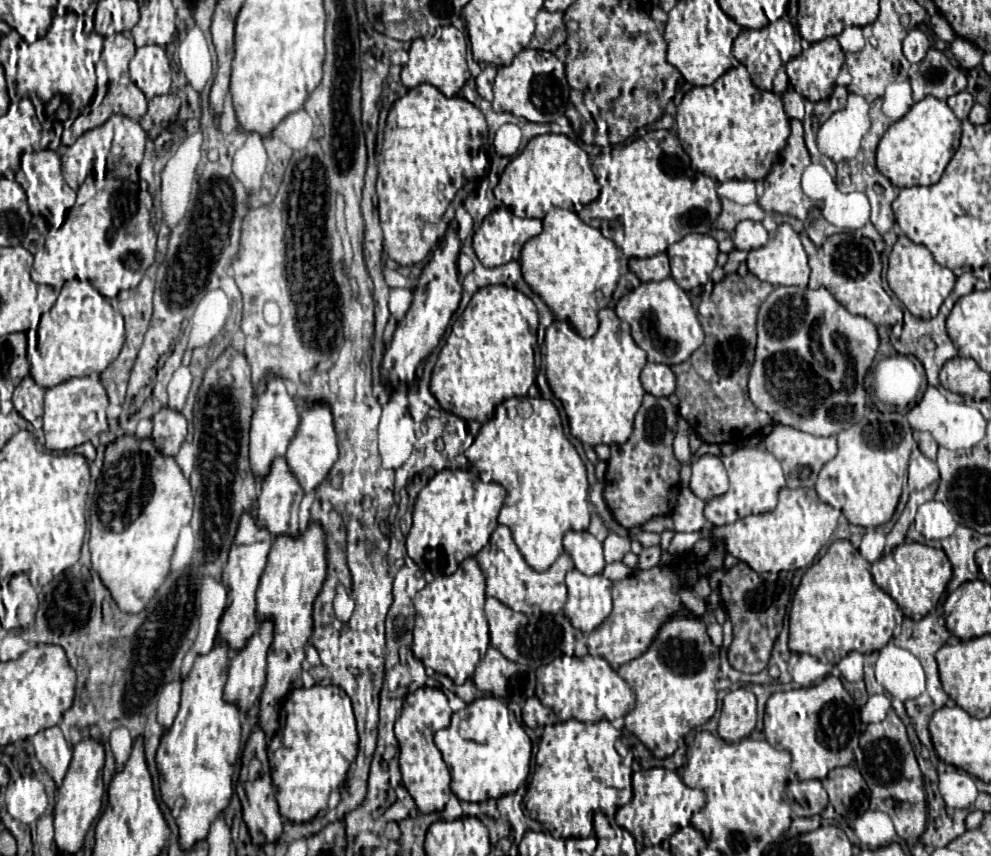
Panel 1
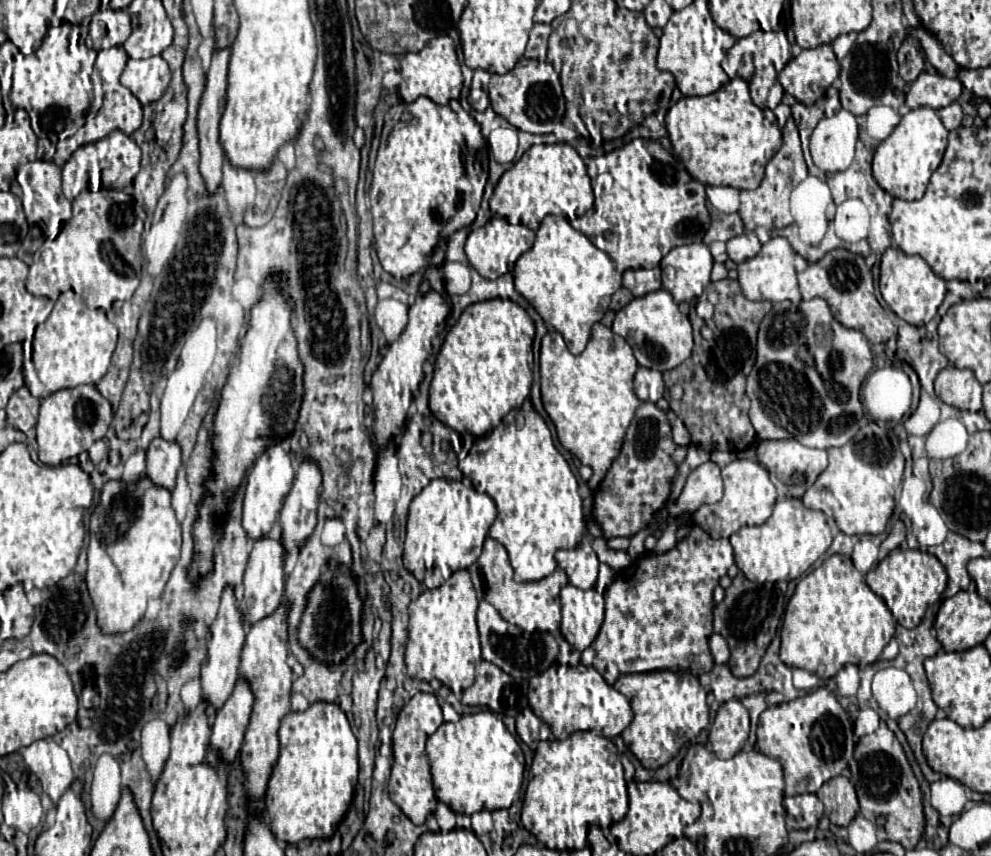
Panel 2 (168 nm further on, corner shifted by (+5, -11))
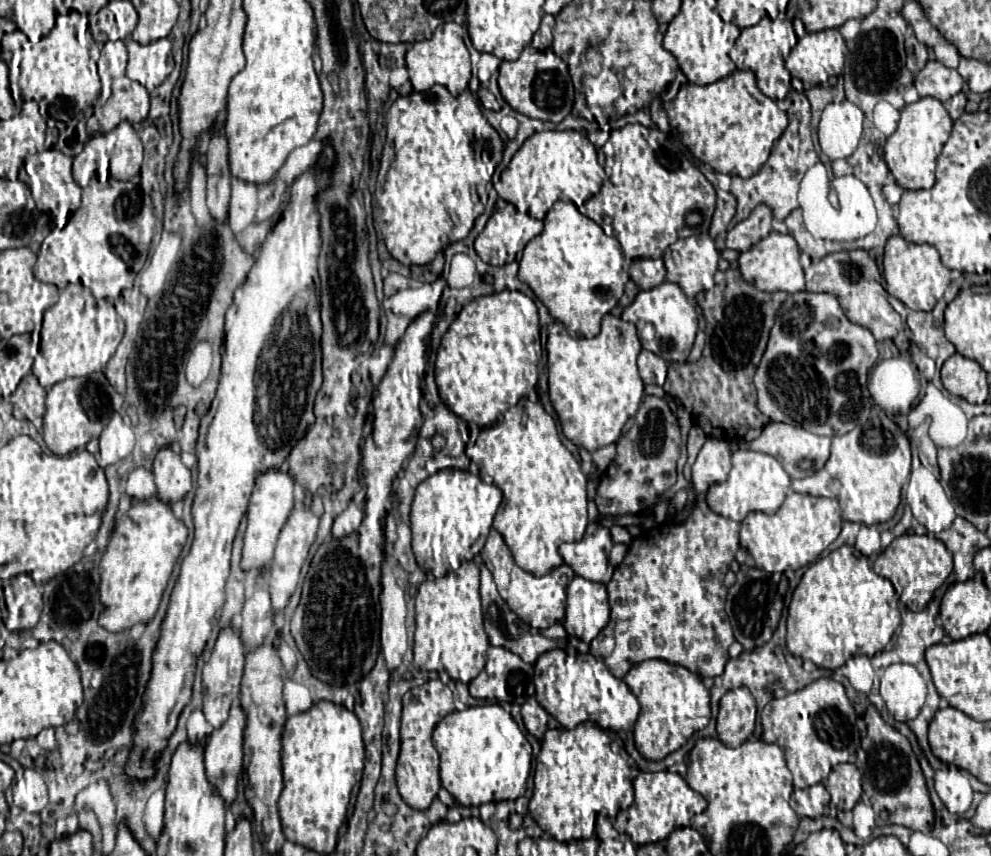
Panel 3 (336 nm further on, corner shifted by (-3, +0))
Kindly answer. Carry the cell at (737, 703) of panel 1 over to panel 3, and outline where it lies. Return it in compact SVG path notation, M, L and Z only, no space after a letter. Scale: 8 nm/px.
M747 688L729 690L721 696L717 716L717 736L723 744L735 748L743 744L755 728L755 698Z

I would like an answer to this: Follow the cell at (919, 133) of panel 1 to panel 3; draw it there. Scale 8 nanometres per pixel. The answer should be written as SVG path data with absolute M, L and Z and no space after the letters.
M919 98L915 104L903 106L899 126L885 144L885 162L901 188L919 190L935 184L935 162L951 134L951 128L953 122L947 110L935 98Z

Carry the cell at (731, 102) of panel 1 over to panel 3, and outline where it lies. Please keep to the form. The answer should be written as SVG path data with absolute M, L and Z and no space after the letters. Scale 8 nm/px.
M735 70L707 86L681 86L679 94L667 104L667 116L671 128L697 160L709 164L715 172L741 178L751 178L759 172L773 142L787 128L787 114L757 88L755 74L749 70Z

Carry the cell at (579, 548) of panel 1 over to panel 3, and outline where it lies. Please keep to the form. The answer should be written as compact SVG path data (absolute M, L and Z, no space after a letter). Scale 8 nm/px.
M589 522L585 536L577 542L561 544L559 554L577 576L591 582L607 584L613 576L613 566L609 564L611 548L613 548L611 530L601 526L599 522Z

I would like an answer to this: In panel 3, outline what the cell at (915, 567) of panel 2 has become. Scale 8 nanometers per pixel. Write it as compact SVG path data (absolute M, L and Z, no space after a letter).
M903 534L895 538L875 560L873 564L875 574L893 582L895 592L899 594L901 602L909 610L923 610L931 600L933 592L947 580L953 570L953 556L945 548L945 544L933 536L917 536L917 534Z

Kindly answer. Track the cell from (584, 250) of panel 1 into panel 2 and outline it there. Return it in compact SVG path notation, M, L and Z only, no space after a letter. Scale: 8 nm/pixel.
M547 215L543 219L533 247L517 259L513 277L515 289L535 307L547 325L553 325L563 335L571 353L585 349L593 323L601 321L611 295L622 287L622 277L617 277L611 257L573 229L561 215Z

